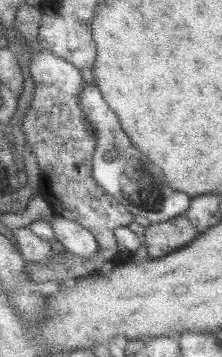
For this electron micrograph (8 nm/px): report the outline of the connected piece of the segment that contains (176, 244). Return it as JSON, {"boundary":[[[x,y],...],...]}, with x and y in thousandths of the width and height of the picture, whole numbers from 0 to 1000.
{"boundary":[[[829,597],[730,625],[676,625],[653,636],[635,678],[662,697],[667,723],[703,725],[775,703],[793,706],[856,681],[887,655],[892,647]]]}

